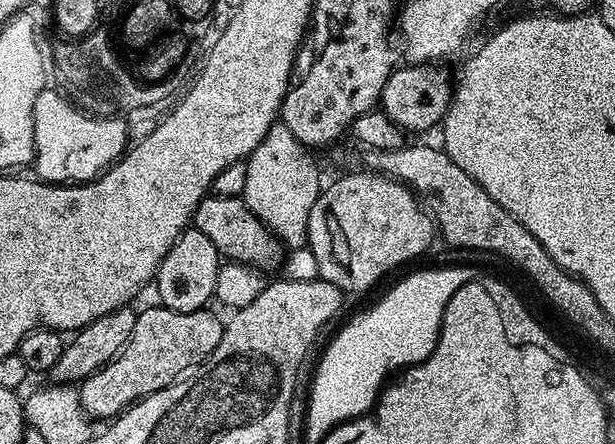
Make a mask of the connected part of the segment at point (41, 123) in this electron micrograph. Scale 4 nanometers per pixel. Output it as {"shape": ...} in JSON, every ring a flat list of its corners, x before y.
{"shape":[[44,88,34,100,36,175,46,183,58,184,80,184,96,179,114,165,128,147,127,126,121,119,90,116,77,109,60,91]]}

